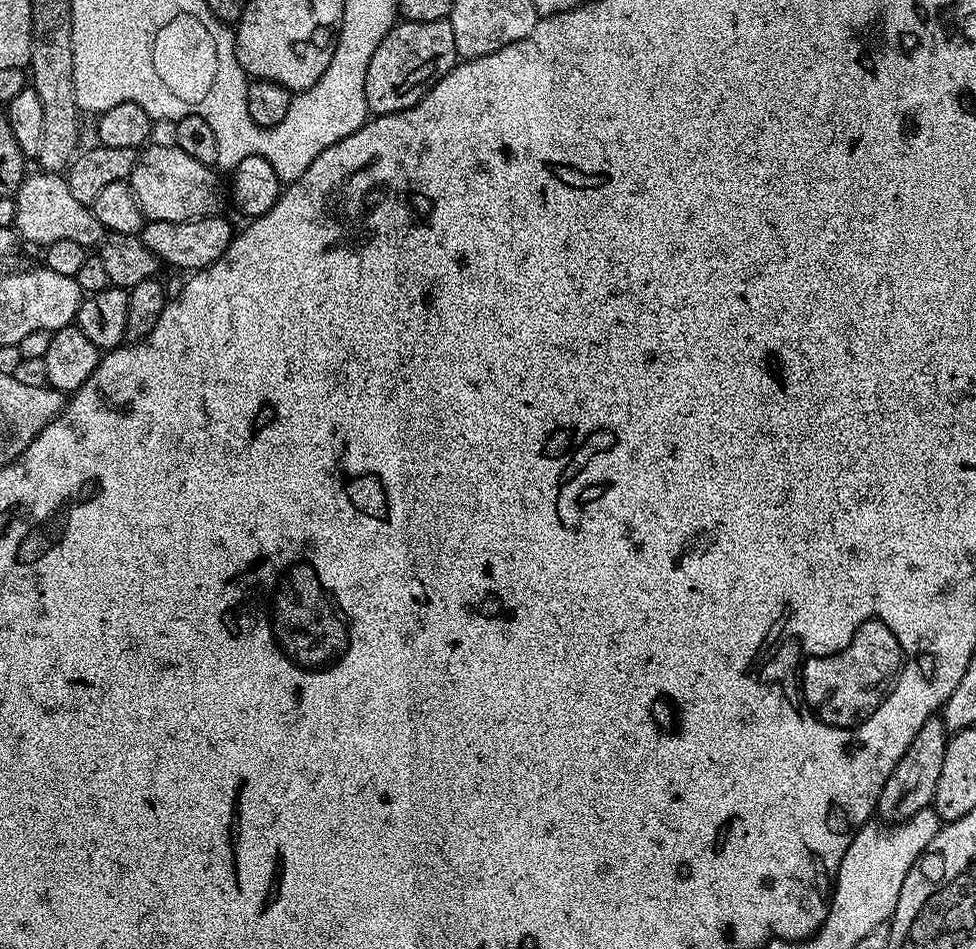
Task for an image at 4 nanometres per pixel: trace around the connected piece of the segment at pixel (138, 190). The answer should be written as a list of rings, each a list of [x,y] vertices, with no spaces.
[[[175,143],[154,144],[139,153],[130,177],[138,206],[145,217],[162,222],[186,222],[217,215],[221,211],[217,173],[209,165],[198,162],[198,158],[190,158],[190,154]]]

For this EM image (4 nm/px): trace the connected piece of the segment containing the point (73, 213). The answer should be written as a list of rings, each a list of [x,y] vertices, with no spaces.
[[[36,170],[36,173],[25,175],[24,181],[20,184],[14,197],[15,201],[15,221],[14,227],[18,233],[19,239],[24,240],[28,244],[40,244],[39,246],[47,246],[50,242],[78,242],[83,248],[89,250],[95,249],[97,245],[105,239],[106,224],[103,219],[99,220],[97,213],[91,207],[82,202],[78,202],[78,198],[74,198],[74,194],[70,194],[70,186],[67,179],[63,175],[55,172],[45,172]]]

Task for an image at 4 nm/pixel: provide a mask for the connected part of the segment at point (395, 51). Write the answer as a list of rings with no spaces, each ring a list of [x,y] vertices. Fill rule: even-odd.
[[[446,18],[434,22],[397,22],[378,42],[370,66],[366,66],[366,102],[369,113],[385,116],[412,108],[458,63],[454,30]]]

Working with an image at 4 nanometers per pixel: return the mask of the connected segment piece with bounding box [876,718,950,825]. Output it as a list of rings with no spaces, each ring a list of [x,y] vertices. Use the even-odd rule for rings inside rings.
[[[933,718],[922,722],[922,730],[914,734],[914,742],[906,746],[906,754],[898,758],[898,766],[894,766],[890,778],[886,778],[886,786],[882,786],[880,801],[876,803],[876,812],[881,821],[889,825],[900,824],[935,801],[949,739],[950,732],[944,727],[943,719]]]

